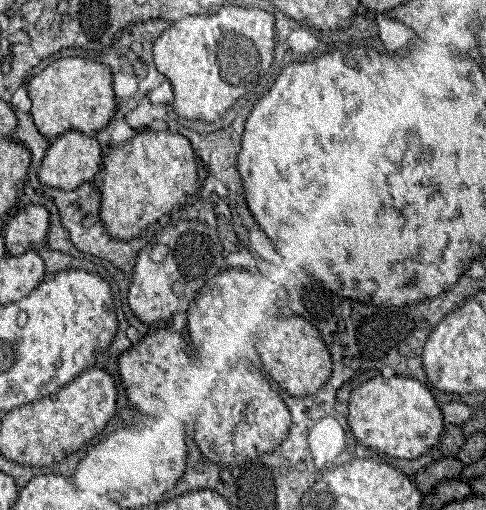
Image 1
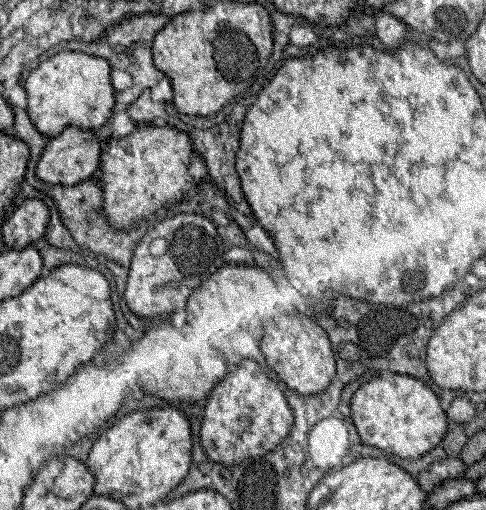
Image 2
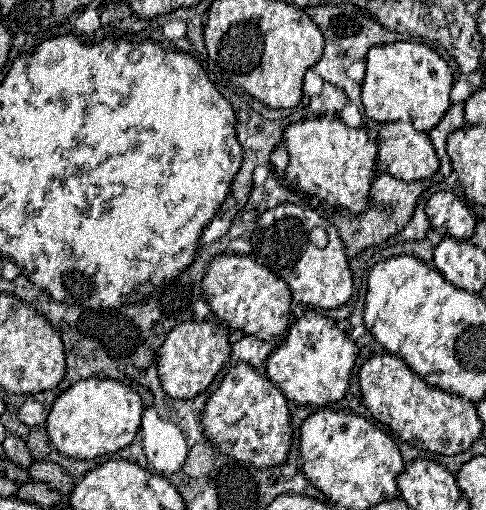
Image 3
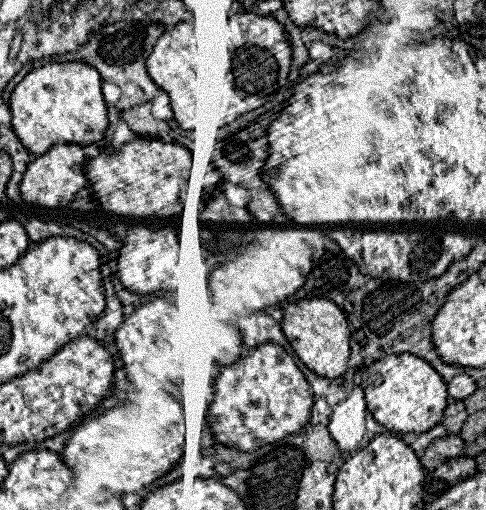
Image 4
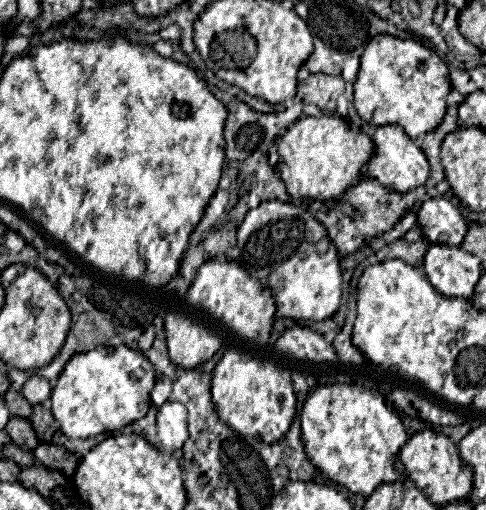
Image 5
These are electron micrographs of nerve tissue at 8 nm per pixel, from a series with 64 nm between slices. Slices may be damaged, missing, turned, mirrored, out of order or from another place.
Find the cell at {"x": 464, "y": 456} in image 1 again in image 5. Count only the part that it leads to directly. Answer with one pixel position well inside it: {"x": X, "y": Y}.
{"x": 19, "y": 430}

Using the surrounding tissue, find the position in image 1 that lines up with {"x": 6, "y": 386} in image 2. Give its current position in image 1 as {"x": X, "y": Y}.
{"x": 9, "y": 388}

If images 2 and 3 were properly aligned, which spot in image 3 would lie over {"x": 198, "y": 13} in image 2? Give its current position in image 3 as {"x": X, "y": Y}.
{"x": 279, "y": 8}

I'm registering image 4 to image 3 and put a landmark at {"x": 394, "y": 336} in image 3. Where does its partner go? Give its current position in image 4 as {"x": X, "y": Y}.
{"x": 73, "y": 321}

